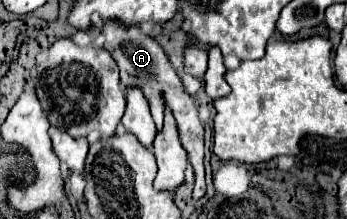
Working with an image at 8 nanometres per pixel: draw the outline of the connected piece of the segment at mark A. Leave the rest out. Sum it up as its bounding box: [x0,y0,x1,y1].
[102,23,206,199]

